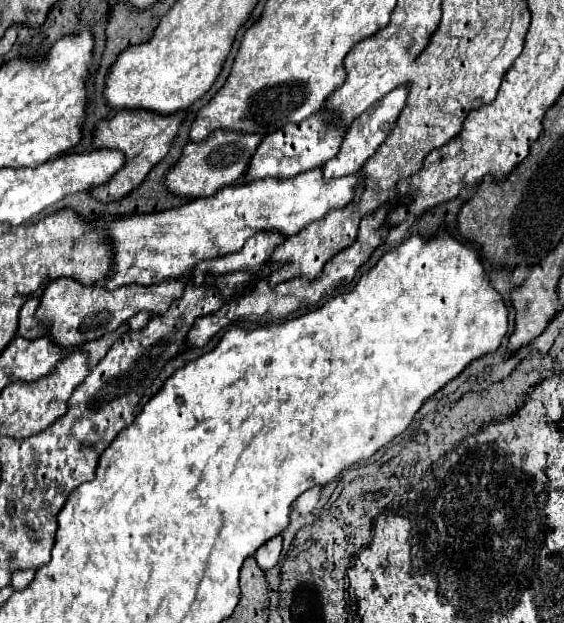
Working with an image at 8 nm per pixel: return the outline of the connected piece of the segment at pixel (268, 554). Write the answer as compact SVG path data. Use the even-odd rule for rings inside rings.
M278 535L278 537L270 539L268 543L264 543L264 545L254 553L254 559L256 559L258 565L262 565L264 571L268 571L268 569L272 569L272 567L278 563L280 551L282 551L282 537Z

